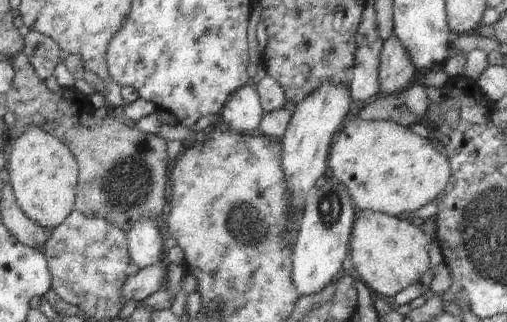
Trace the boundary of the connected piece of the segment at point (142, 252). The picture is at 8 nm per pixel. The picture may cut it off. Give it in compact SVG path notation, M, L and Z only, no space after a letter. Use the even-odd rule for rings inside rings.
M141 218L127 232L129 260L138 268L157 265L162 261L162 236L154 219Z

